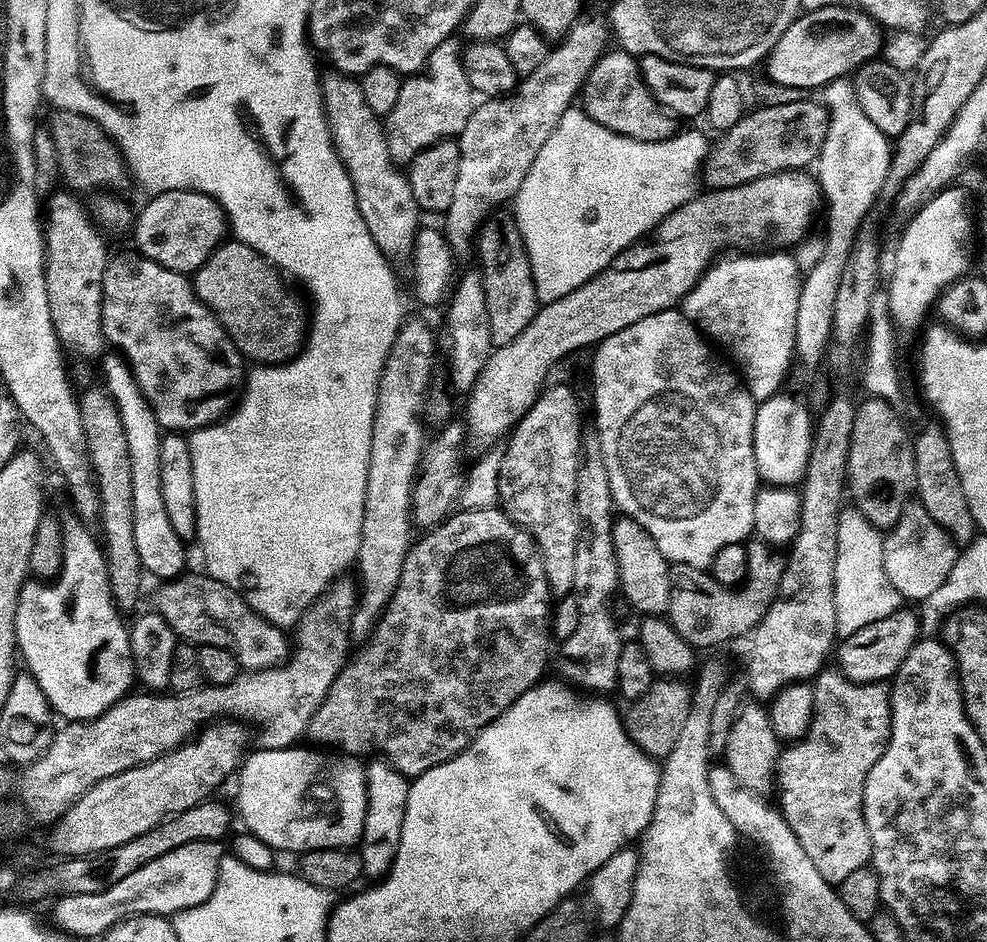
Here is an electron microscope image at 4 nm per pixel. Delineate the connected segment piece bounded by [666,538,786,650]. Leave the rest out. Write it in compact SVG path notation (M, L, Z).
M755 538L749 539L746 547L748 549L748 576L744 579L743 585L737 588L718 582L712 577L711 571L702 568L695 568L689 564L678 564L673 567L672 589L666 616L671 620L674 630L678 630L678 634L682 634L682 638L686 638L686 642L690 642L693 648L716 650L719 649L716 648L719 644L724 644L727 640L742 635L743 632L744 635L751 633L756 623L766 614L766 610L770 610L770 606L776 601L786 563L785 553Z

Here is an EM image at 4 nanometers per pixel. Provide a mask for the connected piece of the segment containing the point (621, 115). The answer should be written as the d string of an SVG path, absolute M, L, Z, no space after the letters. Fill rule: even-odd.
M623 50L605 51L588 71L582 89L582 107L596 122L614 130L618 135L642 142L658 142L676 135L677 117L654 98L640 73L640 61Z

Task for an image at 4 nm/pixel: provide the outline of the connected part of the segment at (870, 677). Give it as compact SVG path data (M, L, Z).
M901 606L894 610L894 614L886 614L886 618L878 618L868 626L862 626L862 630L843 637L834 652L839 671L856 684L875 684L895 676L906 654L910 654L910 650L922 636L921 617L917 613L915 616L908 608L911 607Z

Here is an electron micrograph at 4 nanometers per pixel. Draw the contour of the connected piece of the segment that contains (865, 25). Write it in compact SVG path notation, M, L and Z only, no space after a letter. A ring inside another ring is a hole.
M841 2L821 9L801 11L768 51L767 79L781 88L819 90L832 80L855 73L861 64L881 55L886 36L879 24L859 7L847 8Z

